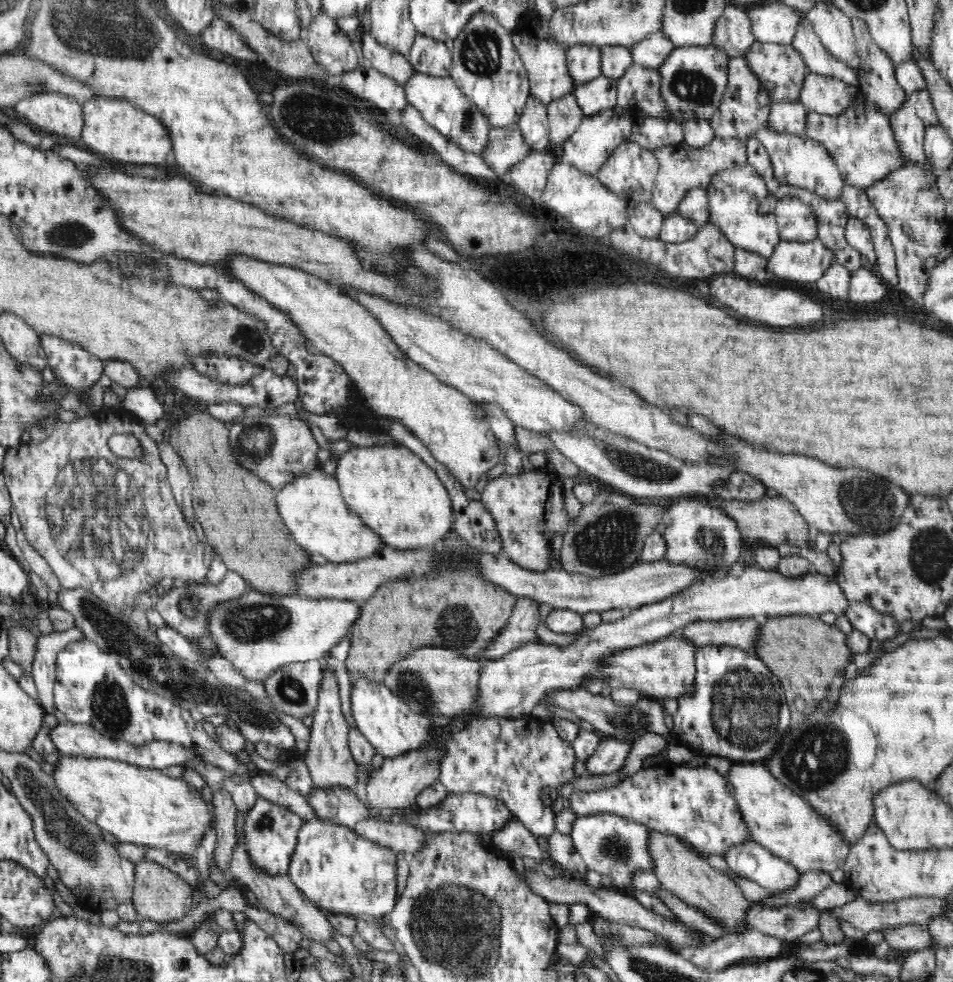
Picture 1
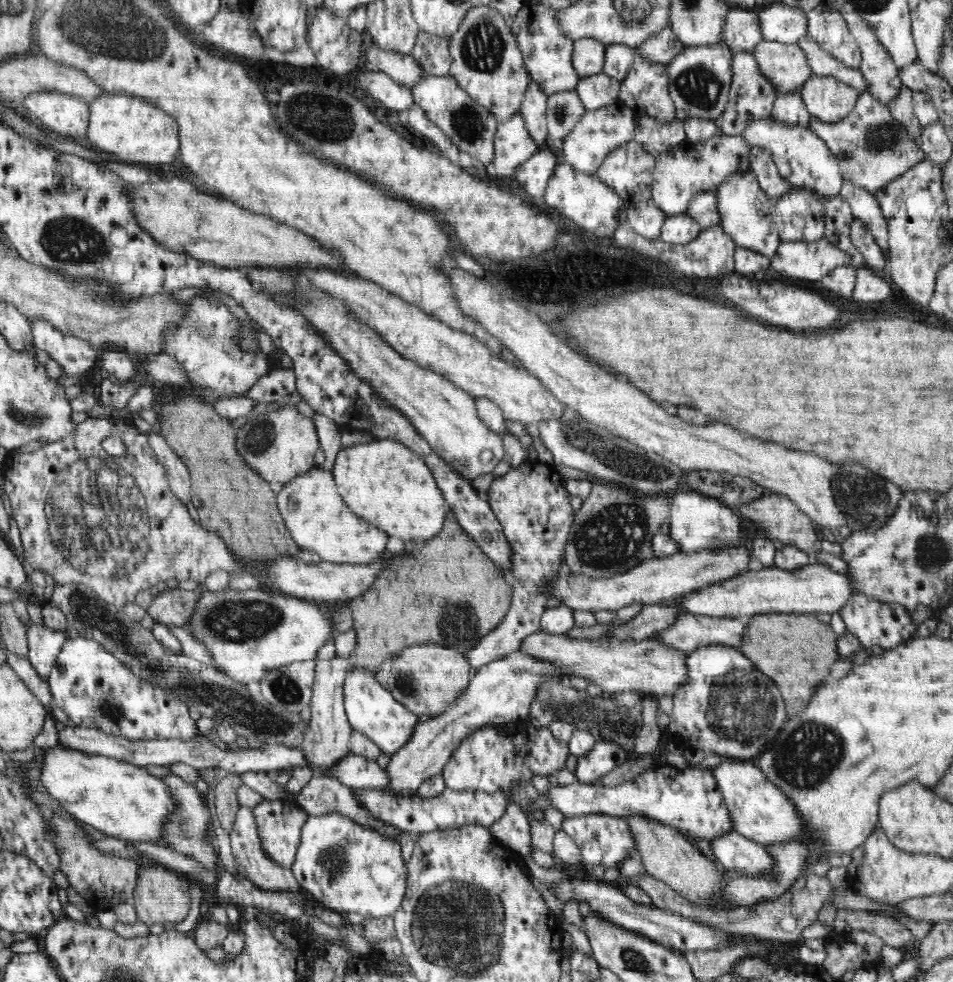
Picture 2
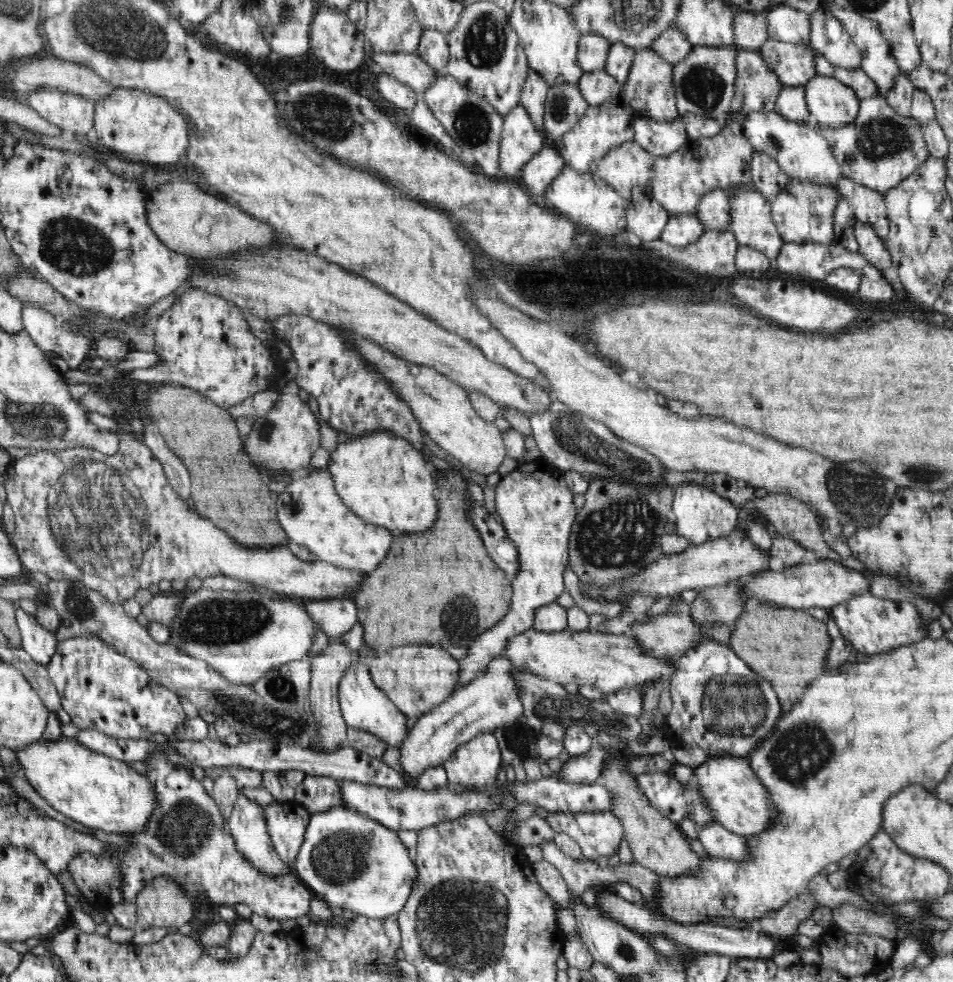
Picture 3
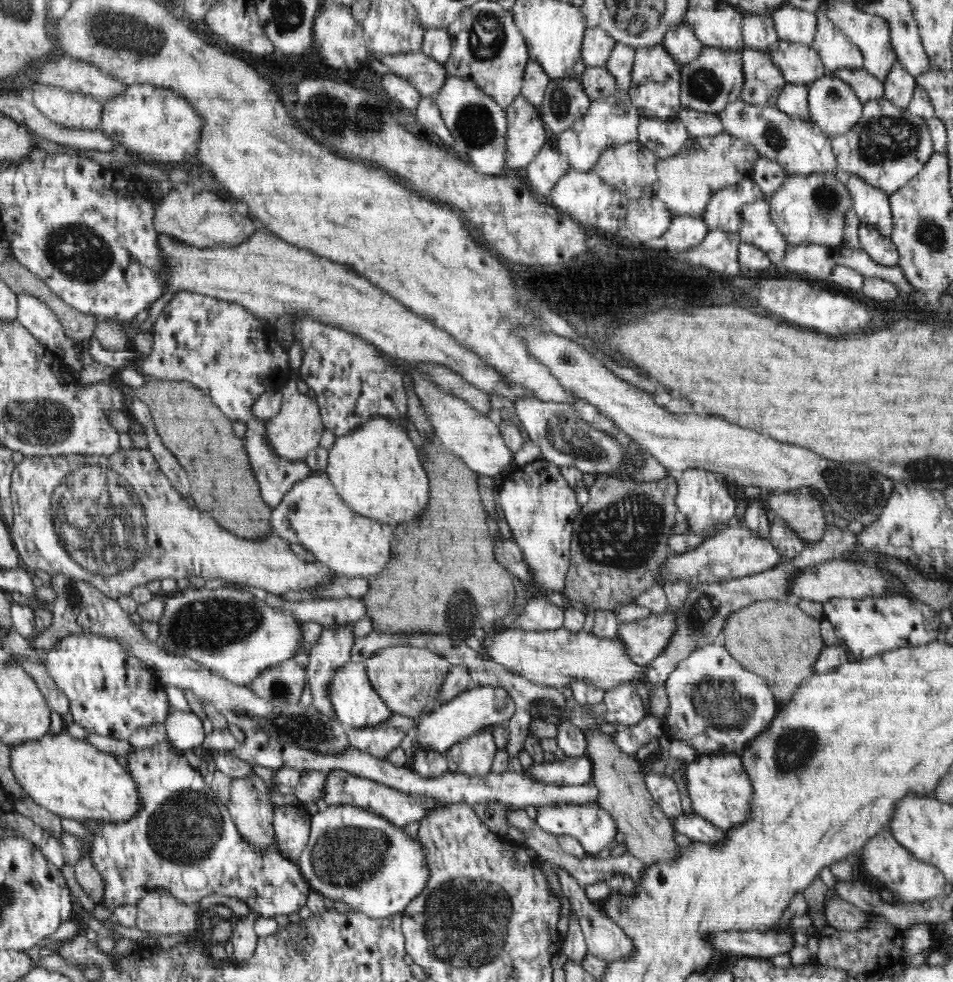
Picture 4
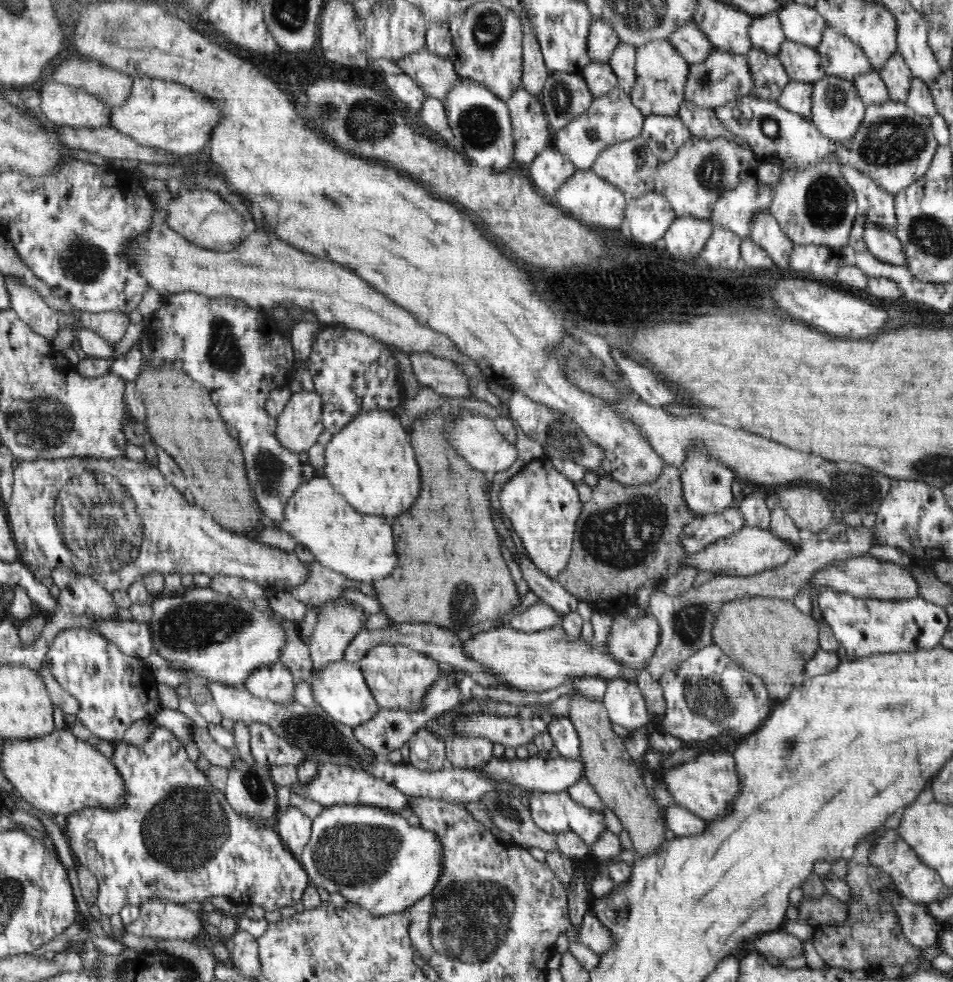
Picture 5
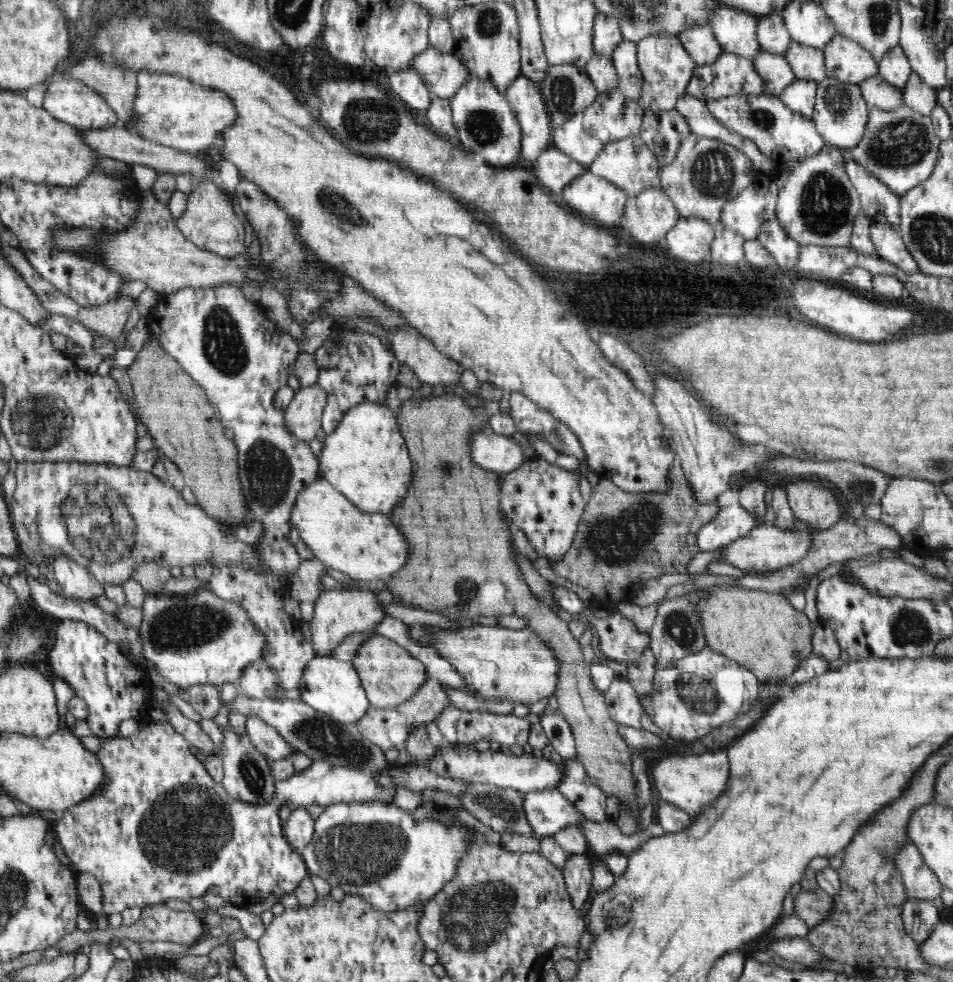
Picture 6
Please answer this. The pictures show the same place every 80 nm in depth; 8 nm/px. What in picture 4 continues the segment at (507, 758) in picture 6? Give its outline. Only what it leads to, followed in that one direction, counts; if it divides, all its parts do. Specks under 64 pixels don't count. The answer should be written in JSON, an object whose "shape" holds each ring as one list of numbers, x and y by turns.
{"shape":[[584,754,552,762,534,762,528,770,523,770,523,773,538,782,551,782,556,786,578,786,592,783,592,769,592,761]]}

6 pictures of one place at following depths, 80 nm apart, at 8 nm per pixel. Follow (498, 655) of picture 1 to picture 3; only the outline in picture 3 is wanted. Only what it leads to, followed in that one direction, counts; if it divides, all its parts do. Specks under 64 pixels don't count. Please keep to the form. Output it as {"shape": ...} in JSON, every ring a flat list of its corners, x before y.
{"shape":[[538,458,531,466,519,465,502,476,496,486,496,511,516,547,520,568,510,579,513,592,508,612,496,626,477,635,466,658,459,660,460,684,456,688,472,682,494,657,506,653,510,638,534,629,536,612,554,602,566,590,562,576,565,567,569,566,569,538,578,509,573,502,575,494,568,488,563,473,543,458]]}

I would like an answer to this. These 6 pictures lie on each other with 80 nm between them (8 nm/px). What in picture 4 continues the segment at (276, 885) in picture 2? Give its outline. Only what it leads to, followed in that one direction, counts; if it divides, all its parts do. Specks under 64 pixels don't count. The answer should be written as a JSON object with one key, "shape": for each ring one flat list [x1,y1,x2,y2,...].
{"shape":[[250,773,244,778,231,779,230,790,231,798,227,807,236,828,244,839,250,841,255,848,259,848,259,851,268,850,275,838,272,826,274,805,269,798,272,792,268,791,268,785,256,773]]}

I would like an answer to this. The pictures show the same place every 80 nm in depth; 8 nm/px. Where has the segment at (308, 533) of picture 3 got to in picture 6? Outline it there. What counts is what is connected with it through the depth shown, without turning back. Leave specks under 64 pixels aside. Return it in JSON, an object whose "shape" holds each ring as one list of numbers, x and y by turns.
{"shape":[[323,477,308,484,296,497,289,524,297,528,300,539,325,566,340,570,354,580,388,580,408,560,408,546,404,546,404,534,400,534,400,530,392,526,392,520,386,514,370,514,358,510]]}

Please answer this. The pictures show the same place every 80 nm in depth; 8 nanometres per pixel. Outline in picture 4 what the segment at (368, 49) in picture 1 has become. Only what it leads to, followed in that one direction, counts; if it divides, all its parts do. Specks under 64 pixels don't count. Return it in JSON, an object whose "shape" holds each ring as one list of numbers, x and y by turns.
{"shape":[[424,52,398,54,398,56,380,56,392,72,410,82,422,97,432,97,449,77,445,65,436,62]]}

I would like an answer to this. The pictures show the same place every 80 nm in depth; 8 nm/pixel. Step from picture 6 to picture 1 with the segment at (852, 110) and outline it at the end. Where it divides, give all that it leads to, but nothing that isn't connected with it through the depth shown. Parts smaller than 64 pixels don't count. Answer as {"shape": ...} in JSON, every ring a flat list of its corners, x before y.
{"shape":[[808,72,799,100,806,110,820,114,840,115,854,103,860,90,837,78]]}

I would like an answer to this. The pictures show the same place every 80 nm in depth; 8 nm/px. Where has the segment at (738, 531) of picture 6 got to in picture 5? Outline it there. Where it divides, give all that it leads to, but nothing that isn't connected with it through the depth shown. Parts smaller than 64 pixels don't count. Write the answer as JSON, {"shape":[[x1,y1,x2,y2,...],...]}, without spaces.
{"shape":[[731,508,726,513,700,520,695,525,694,534,689,537,680,535,677,544,690,552,704,550,709,543,716,542,717,539,724,538,745,525,746,521,740,510]]}

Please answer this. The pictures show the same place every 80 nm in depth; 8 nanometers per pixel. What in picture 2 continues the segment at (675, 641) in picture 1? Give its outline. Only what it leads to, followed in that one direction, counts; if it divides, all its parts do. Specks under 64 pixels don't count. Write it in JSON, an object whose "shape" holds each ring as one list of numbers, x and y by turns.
{"shape":[[540,630,523,641,520,651,524,655,534,655,563,667,563,670,571,670,571,676,584,678,588,685,600,686,604,692,639,691,641,695,672,696,687,681,688,654,666,647,654,638,642,642,574,639,566,634,551,635]]}

